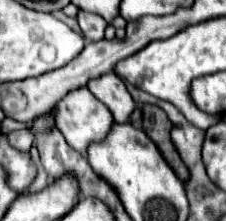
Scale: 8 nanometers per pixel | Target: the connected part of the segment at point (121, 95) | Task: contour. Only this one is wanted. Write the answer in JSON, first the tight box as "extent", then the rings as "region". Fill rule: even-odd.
{"extent":[88,73,134,123],"region":[[[106,73],[106,77],[98,77],[98,81],[90,81],[88,89],[100,99],[112,113],[116,123],[126,123],[130,113],[134,111],[134,99],[128,93],[124,81],[116,73]]]}

